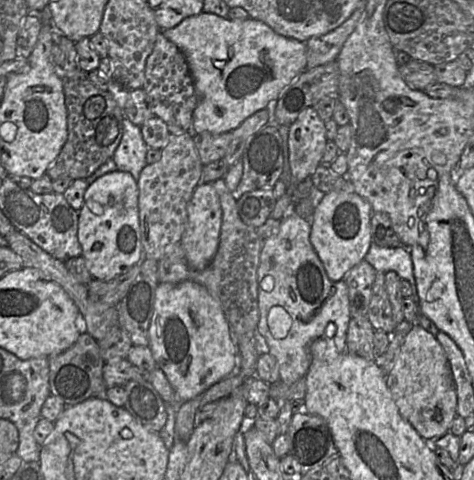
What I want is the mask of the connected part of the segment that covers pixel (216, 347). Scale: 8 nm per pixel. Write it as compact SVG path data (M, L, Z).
M190 280L158 284L149 348L180 402L199 396L227 377L236 365L237 346L219 302L204 286Z

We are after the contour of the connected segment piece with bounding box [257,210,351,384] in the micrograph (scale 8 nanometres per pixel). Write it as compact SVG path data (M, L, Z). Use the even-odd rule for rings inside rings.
M293 210L289 212L282 220L277 232L263 240L261 254L259 257L259 266L257 269L258 282L258 307L259 322L257 332L262 336L269 348L269 354L275 357L279 366L280 381L285 384L292 384L302 377L305 377L311 364L311 355L309 351L310 344L325 336L325 328L329 322L336 325L335 335L332 337L338 352L346 351L346 333L350 321L350 308L348 287L344 279L331 281L320 261L316 251L310 242L311 219L304 218ZM266 276L274 279L274 287L270 292L266 292L261 287L261 281ZM273 306L283 307L291 316L292 325L283 339L275 339L268 327L267 316Z

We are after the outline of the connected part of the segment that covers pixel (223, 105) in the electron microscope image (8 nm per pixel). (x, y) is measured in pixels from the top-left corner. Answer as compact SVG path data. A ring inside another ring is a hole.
M201 12L163 33L183 52L193 77L197 94L193 134L232 132L247 118L265 109L270 101L276 100L306 69L305 42L279 35L264 22L250 17L230 20Z

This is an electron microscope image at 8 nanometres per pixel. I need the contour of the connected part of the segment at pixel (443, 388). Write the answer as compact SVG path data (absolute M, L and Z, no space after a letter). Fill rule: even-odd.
M418 324L406 334L387 375L387 385L401 416L428 442L449 432L457 415L457 393L446 354L436 337Z

